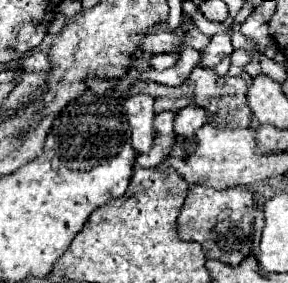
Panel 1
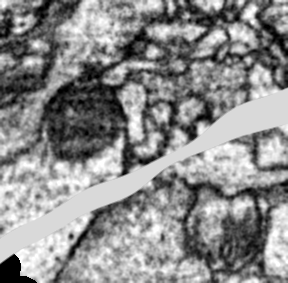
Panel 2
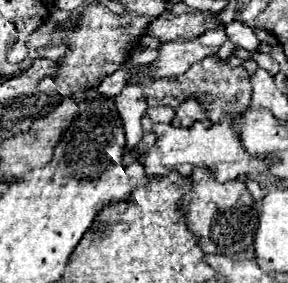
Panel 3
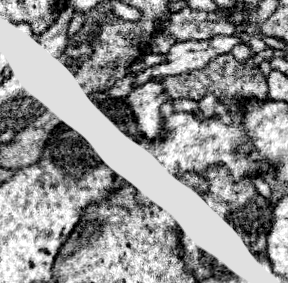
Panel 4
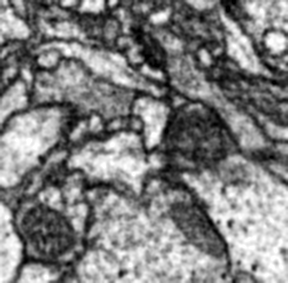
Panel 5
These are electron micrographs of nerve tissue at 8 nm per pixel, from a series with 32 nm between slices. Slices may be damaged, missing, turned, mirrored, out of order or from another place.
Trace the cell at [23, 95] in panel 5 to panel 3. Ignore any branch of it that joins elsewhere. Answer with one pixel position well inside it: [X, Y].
[264, 95]

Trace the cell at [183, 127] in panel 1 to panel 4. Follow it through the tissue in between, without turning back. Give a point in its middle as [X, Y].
[211, 105]

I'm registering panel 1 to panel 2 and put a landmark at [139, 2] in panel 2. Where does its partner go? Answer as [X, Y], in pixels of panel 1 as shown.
[144, 12]

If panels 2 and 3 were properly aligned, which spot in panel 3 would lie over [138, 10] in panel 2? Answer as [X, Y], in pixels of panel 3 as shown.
[137, 12]

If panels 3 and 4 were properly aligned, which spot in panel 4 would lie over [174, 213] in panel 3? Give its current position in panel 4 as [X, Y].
[166, 237]

